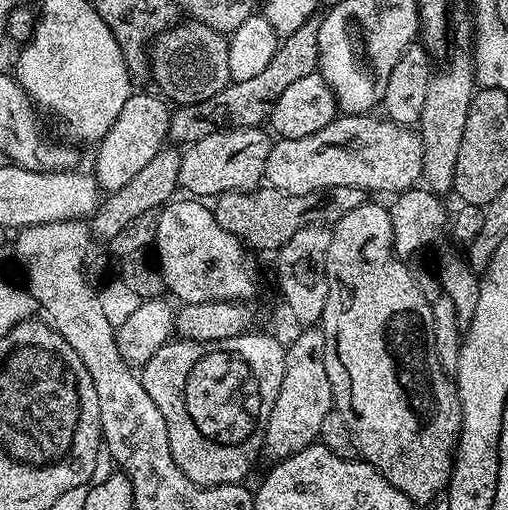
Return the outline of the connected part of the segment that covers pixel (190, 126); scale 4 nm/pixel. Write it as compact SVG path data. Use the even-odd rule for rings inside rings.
M312 17L280 42L277 53L273 53L273 61L269 61L269 65L265 65L265 69L261 69L257 77L234 80L221 93L200 103L176 106L171 112L170 142L175 145L190 145L201 141L201 137L209 137L218 131L266 124L281 93L285 93L285 89L289 89L289 85L295 84L301 77L316 74L319 65L318 32L319 19Z

